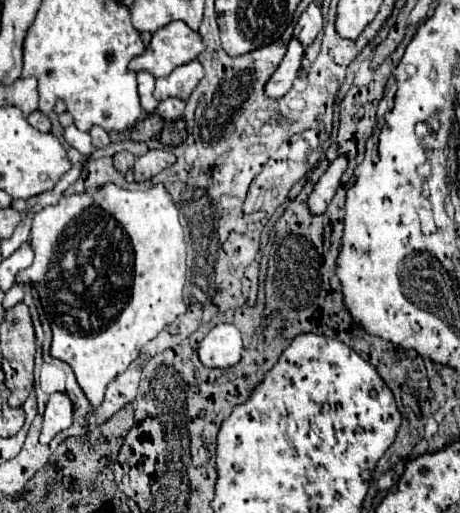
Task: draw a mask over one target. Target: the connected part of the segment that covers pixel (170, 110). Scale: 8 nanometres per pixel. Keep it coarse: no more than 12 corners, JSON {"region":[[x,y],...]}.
{"region":[[166,99],[158,105],[164,121],[176,121],[184,113],[182,99]]}

